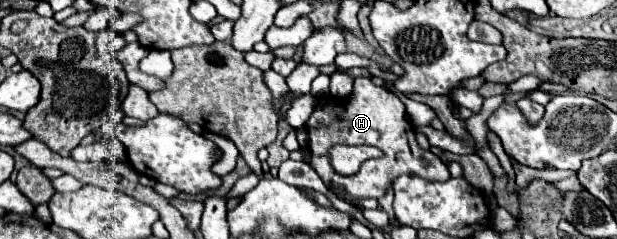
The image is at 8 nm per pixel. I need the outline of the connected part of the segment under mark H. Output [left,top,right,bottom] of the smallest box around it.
[306,78,450,200]

